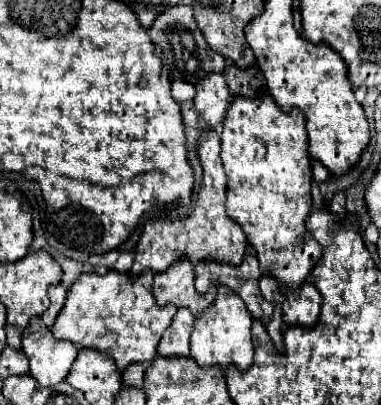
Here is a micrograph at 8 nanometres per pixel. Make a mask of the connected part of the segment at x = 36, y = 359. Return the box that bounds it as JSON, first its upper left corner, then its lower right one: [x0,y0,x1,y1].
[23,317,79,387]

